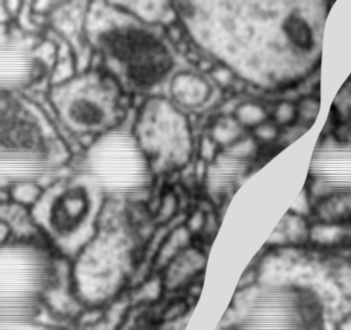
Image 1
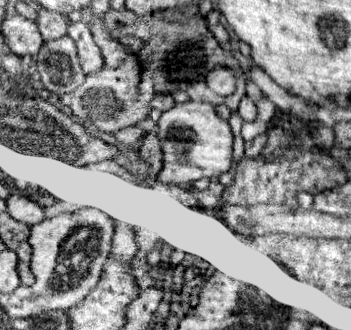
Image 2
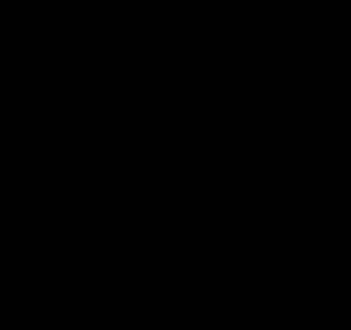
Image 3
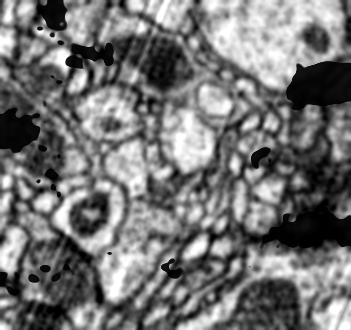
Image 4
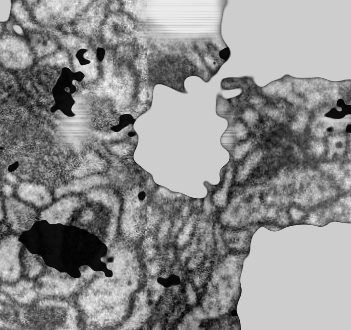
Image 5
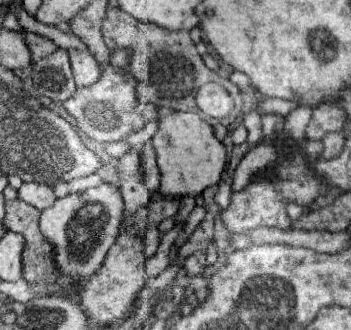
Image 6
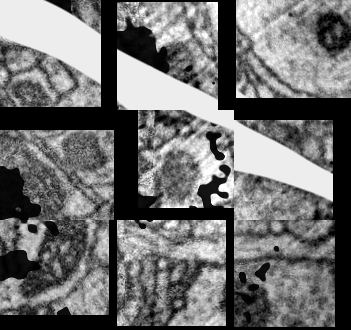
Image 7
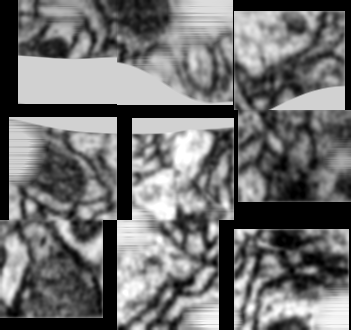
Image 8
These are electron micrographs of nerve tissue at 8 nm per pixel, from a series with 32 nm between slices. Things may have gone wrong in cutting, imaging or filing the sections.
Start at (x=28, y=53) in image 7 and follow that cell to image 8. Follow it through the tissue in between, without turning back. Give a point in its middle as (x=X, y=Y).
(x=30, y=28)

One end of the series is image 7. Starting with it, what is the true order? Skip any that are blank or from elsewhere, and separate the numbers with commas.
7, 2, 5, 6, 1, 4, 8

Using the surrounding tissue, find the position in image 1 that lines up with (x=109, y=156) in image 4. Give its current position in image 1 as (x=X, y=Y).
(x=88, y=147)

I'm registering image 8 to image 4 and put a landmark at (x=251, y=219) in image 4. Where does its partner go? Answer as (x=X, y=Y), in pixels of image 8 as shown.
(x=262, y=265)

